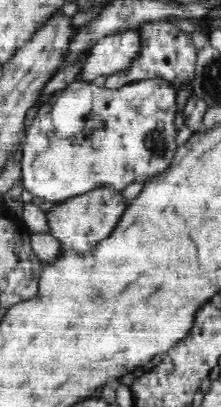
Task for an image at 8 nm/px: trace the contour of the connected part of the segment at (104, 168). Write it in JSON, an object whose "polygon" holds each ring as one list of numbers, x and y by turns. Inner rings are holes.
{"polygon":[[86,78,68,82,69,91,89,89,92,107,81,131,63,137,53,123,53,105,47,99,41,100,35,108,30,125,27,127,21,152,21,169,24,187,31,193,55,201,93,192,97,188,111,188,121,193,131,183,149,183,155,176,170,167,178,152,177,134,179,129,175,118,179,112,178,93,171,82,161,79,139,80,111,89,110,86,97,85]]}

